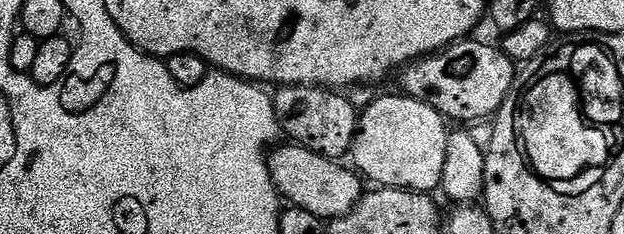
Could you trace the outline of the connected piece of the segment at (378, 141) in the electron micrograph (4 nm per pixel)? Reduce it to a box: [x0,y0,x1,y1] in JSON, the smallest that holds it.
[353,97,448,191]

